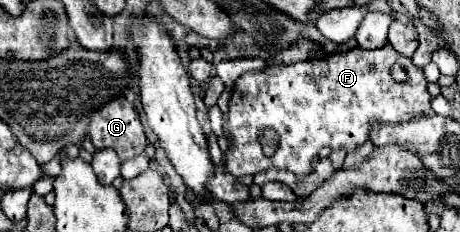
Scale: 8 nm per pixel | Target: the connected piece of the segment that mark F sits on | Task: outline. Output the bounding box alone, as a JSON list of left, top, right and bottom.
[225,44,431,178]

